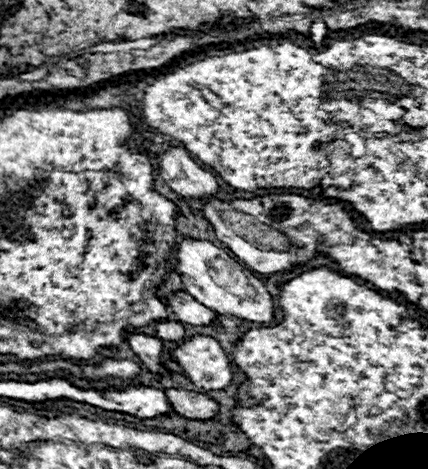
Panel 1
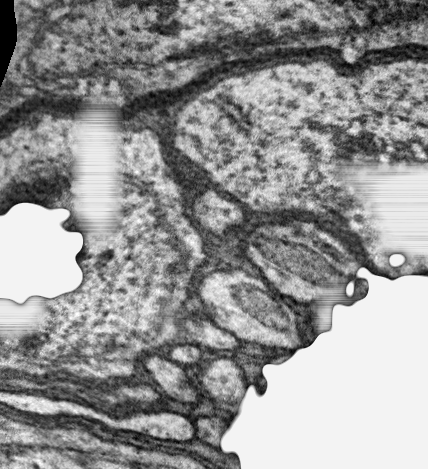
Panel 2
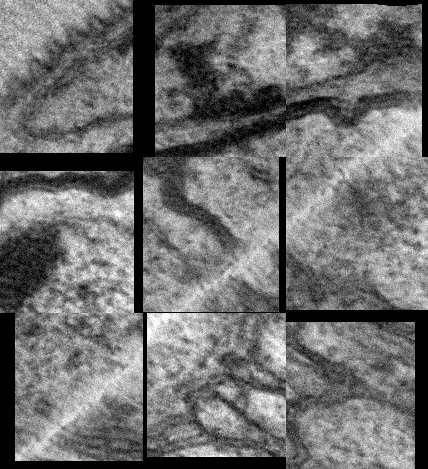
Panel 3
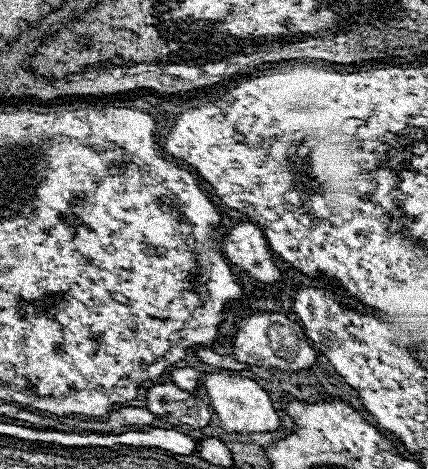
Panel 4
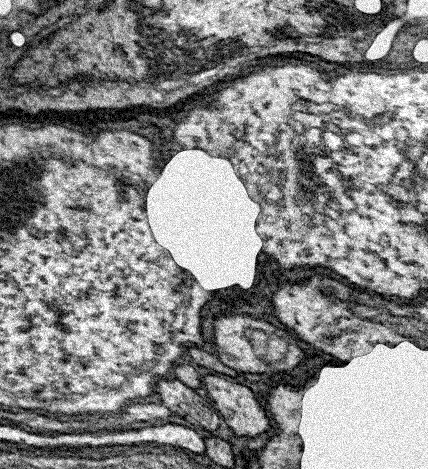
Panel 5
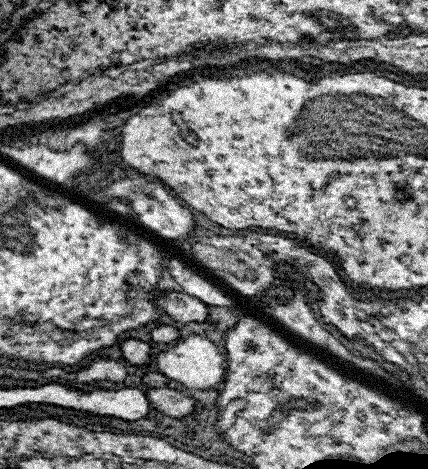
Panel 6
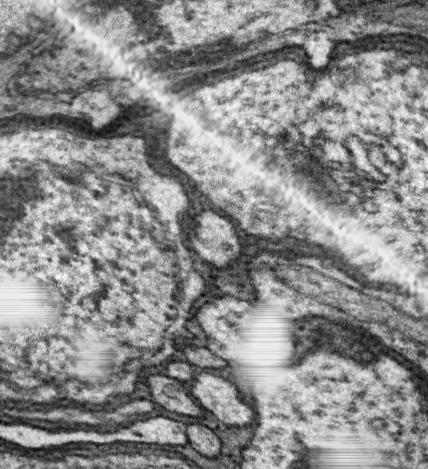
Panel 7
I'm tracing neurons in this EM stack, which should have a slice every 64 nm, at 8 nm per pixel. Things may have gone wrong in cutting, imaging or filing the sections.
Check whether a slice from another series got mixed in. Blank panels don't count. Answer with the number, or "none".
none

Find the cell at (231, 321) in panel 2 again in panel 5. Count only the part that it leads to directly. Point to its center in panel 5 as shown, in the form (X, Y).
(234, 350)

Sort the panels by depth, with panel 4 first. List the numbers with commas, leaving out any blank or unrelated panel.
4, 5, 3, 7, 2, 1, 6

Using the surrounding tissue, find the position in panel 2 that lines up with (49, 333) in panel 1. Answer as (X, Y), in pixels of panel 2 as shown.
(53, 344)

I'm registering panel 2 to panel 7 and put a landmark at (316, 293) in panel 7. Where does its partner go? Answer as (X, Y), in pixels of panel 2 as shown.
(328, 285)

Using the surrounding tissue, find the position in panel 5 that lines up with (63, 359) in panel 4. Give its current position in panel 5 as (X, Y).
(71, 369)

